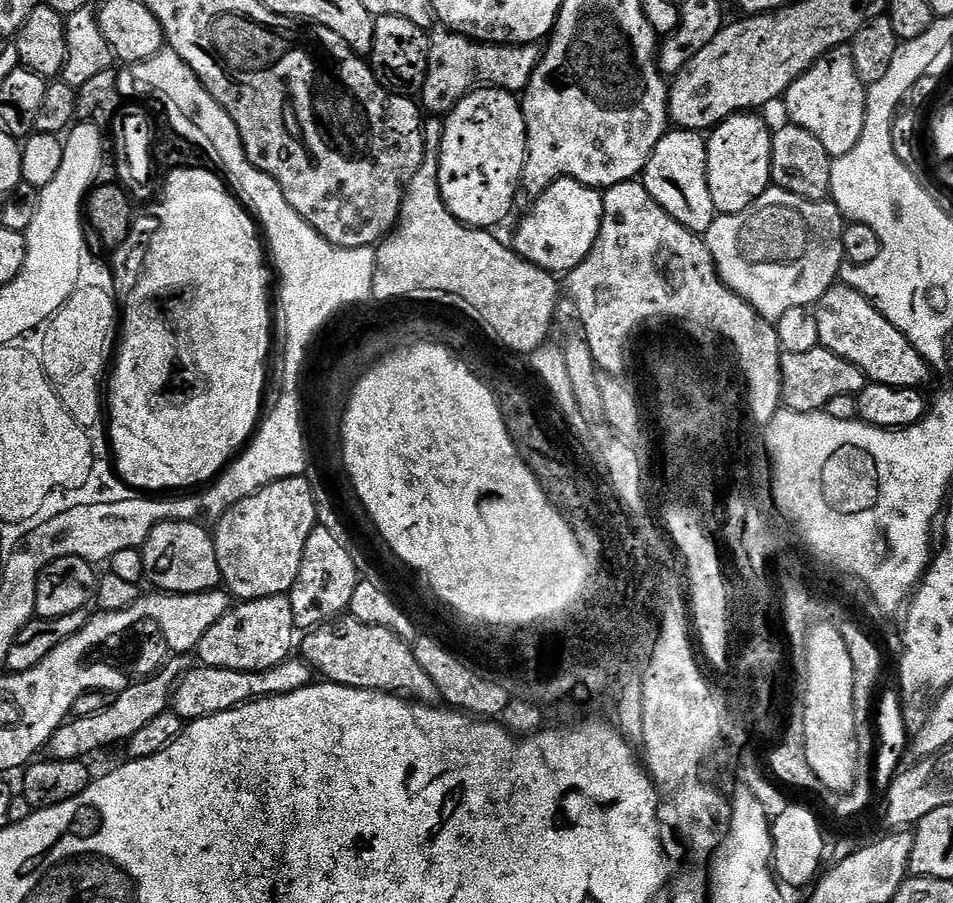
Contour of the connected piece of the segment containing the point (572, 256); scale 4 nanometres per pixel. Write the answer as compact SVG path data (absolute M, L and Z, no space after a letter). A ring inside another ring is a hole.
M565 178L554 181L525 212L516 228L514 251L543 272L567 274L587 258L598 238L604 198L597 189Z

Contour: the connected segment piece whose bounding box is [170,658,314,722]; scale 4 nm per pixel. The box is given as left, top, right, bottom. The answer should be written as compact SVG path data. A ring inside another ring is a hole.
M300 658L283 660L278 666L261 672L243 672L242 670L222 670L203 666L189 667L180 677L172 694L171 711L178 713L185 722L200 720L204 716L213 716L250 700L260 700L263 696L285 696L299 688L313 683L314 672Z

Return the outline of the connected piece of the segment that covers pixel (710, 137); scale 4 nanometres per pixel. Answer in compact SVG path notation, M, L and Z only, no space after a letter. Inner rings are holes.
M737 114L717 124L707 133L706 174L710 198L721 216L738 214L750 206L772 184L772 133L756 114Z

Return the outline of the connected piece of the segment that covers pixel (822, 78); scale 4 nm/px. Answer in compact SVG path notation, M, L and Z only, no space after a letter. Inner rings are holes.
M844 46L833 48L821 60L810 65L782 97L782 105L788 111L787 119L802 130L810 130L810 134L826 146L829 156L833 158L846 154L858 144L867 101L866 85L854 70L851 51Z

